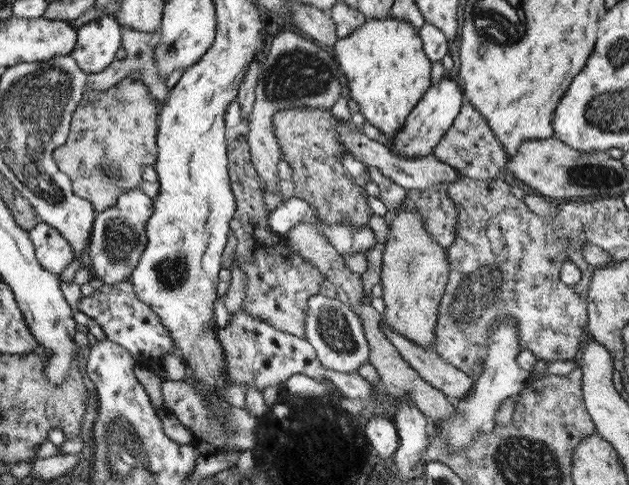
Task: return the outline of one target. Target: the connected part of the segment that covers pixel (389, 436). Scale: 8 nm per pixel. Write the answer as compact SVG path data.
M368 414L364 425L371 446L377 451L379 458L388 459L399 448L399 436L393 421L386 417Z

